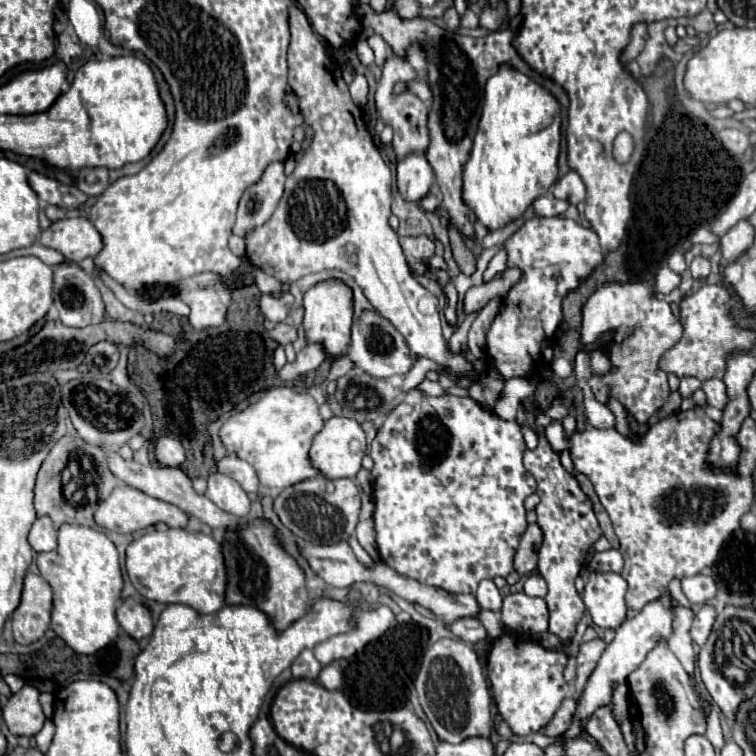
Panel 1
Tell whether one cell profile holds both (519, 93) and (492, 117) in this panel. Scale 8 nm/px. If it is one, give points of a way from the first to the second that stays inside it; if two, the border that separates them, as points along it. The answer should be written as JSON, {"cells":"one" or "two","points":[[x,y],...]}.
{"cells":"one","points":[[500,112]]}

